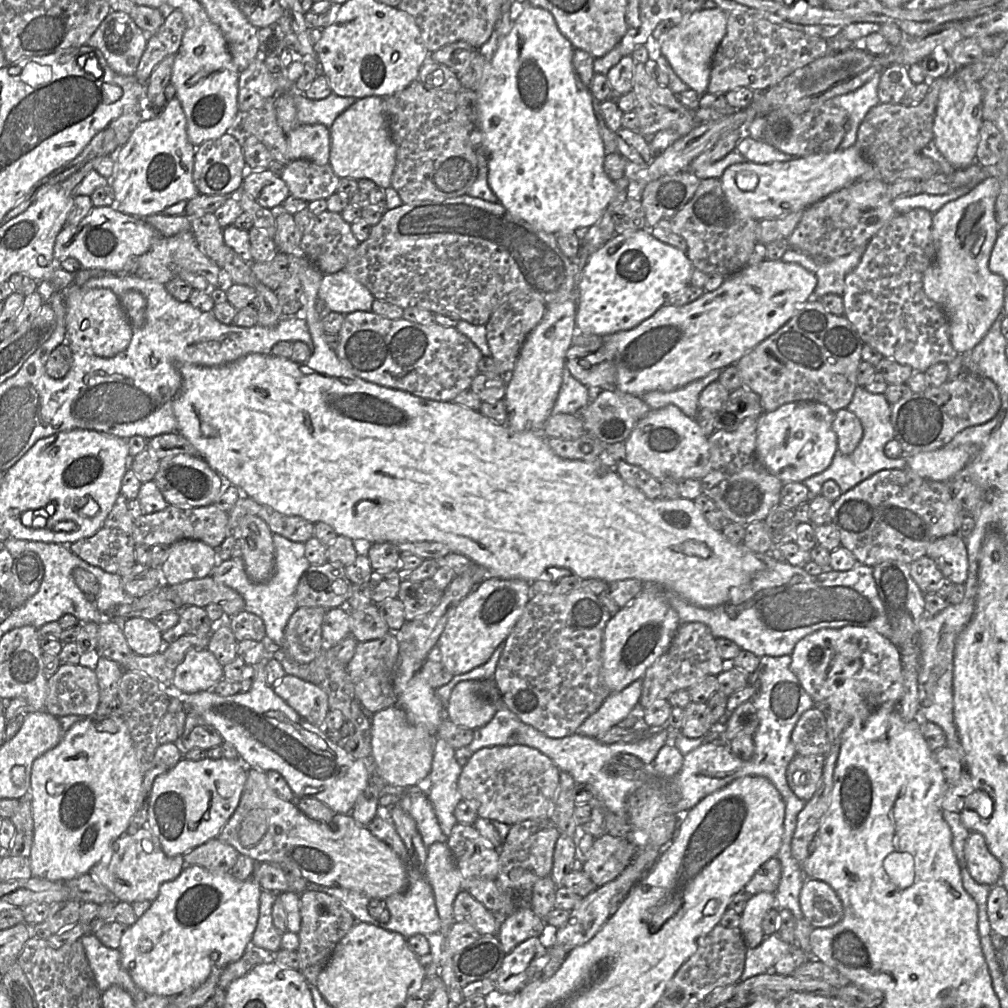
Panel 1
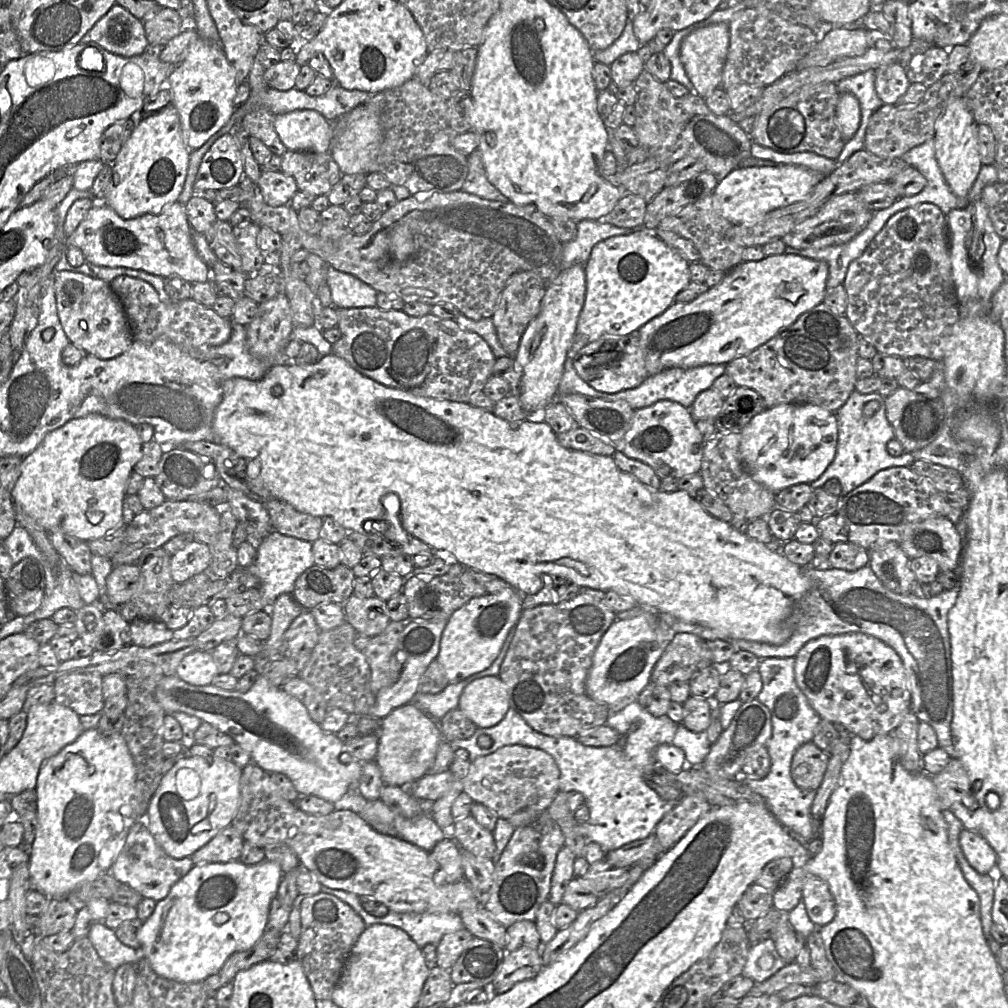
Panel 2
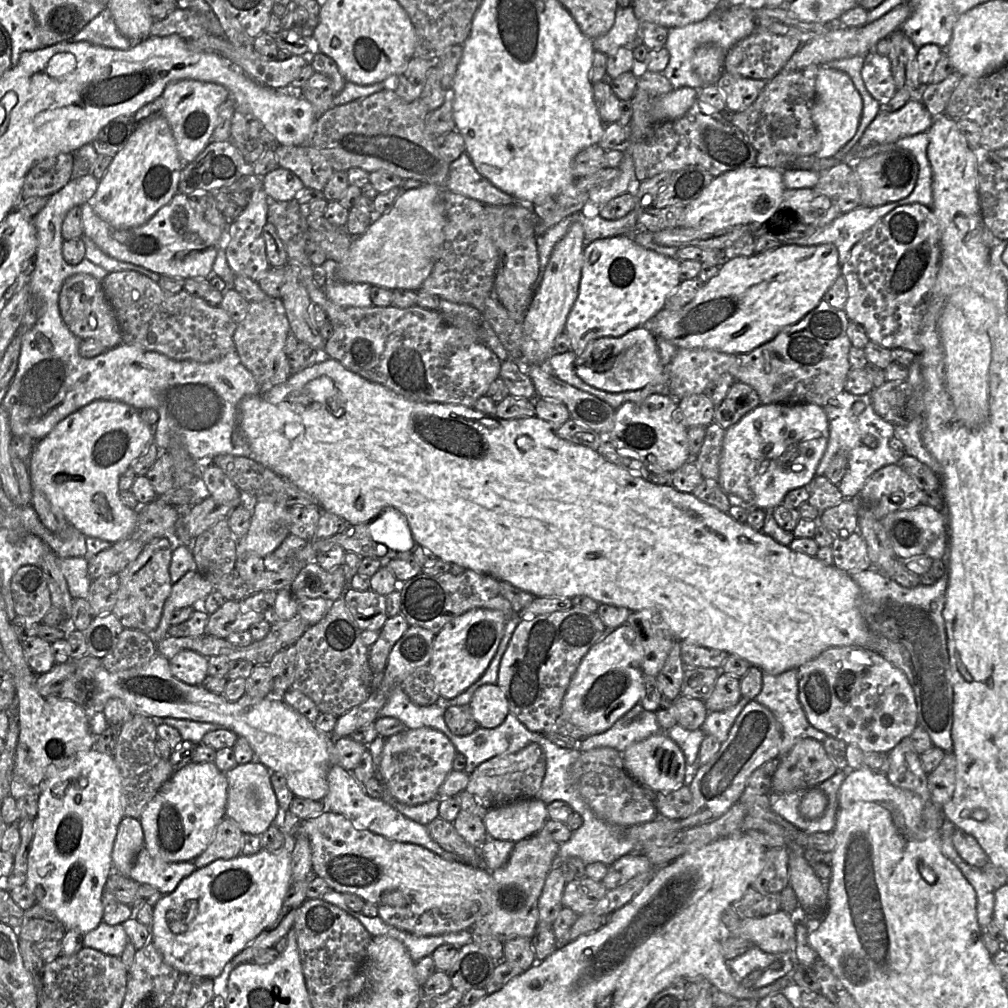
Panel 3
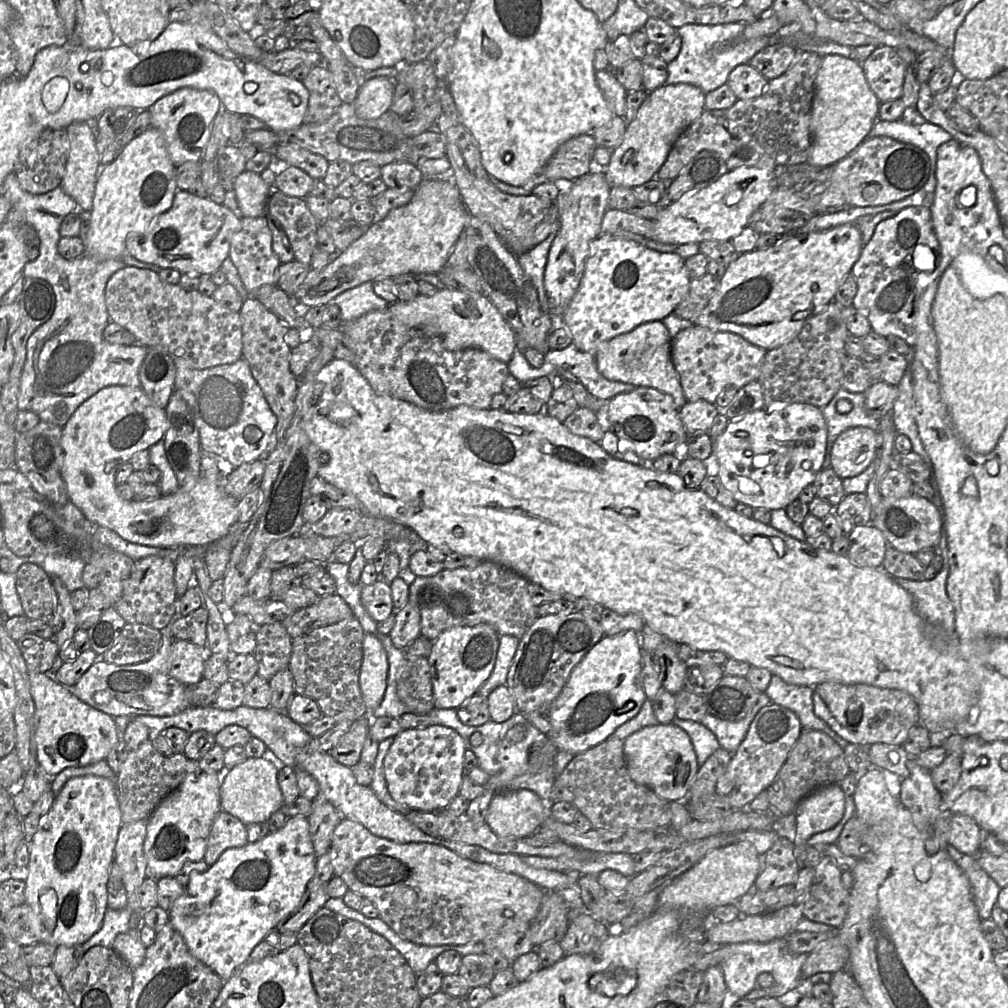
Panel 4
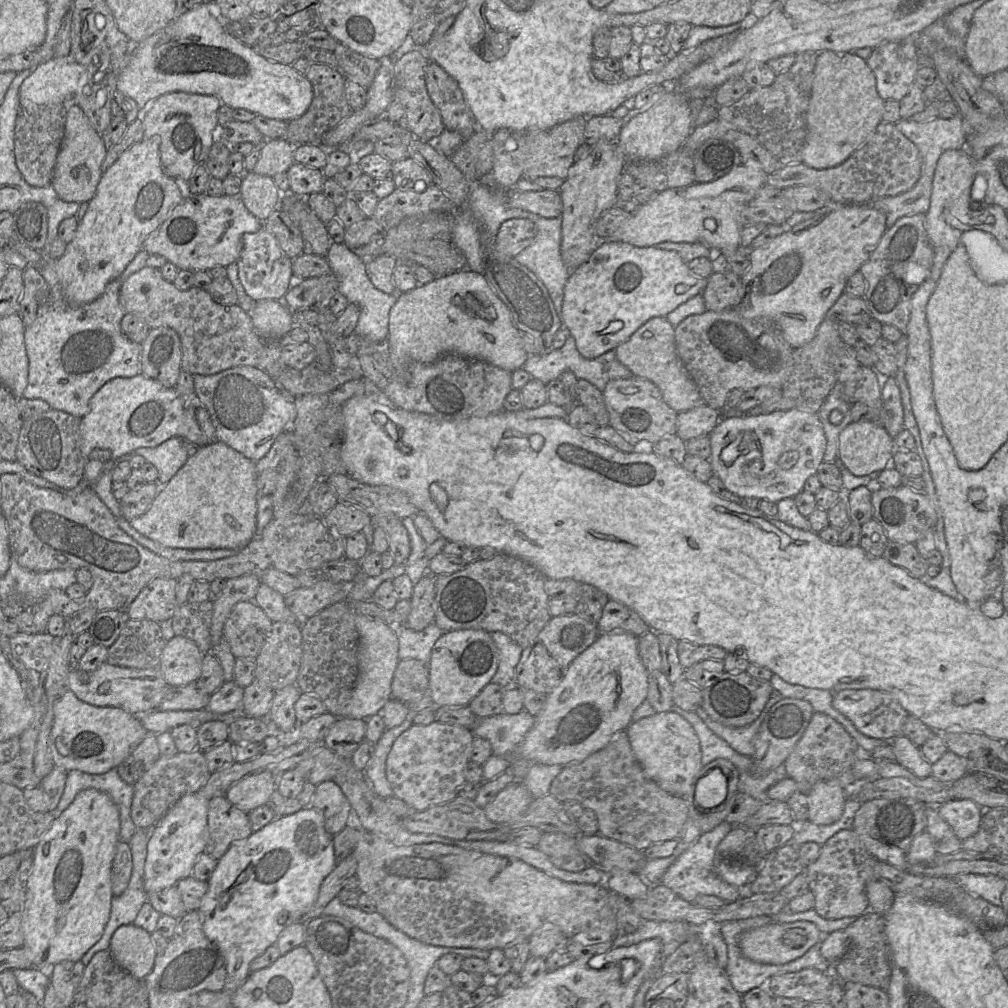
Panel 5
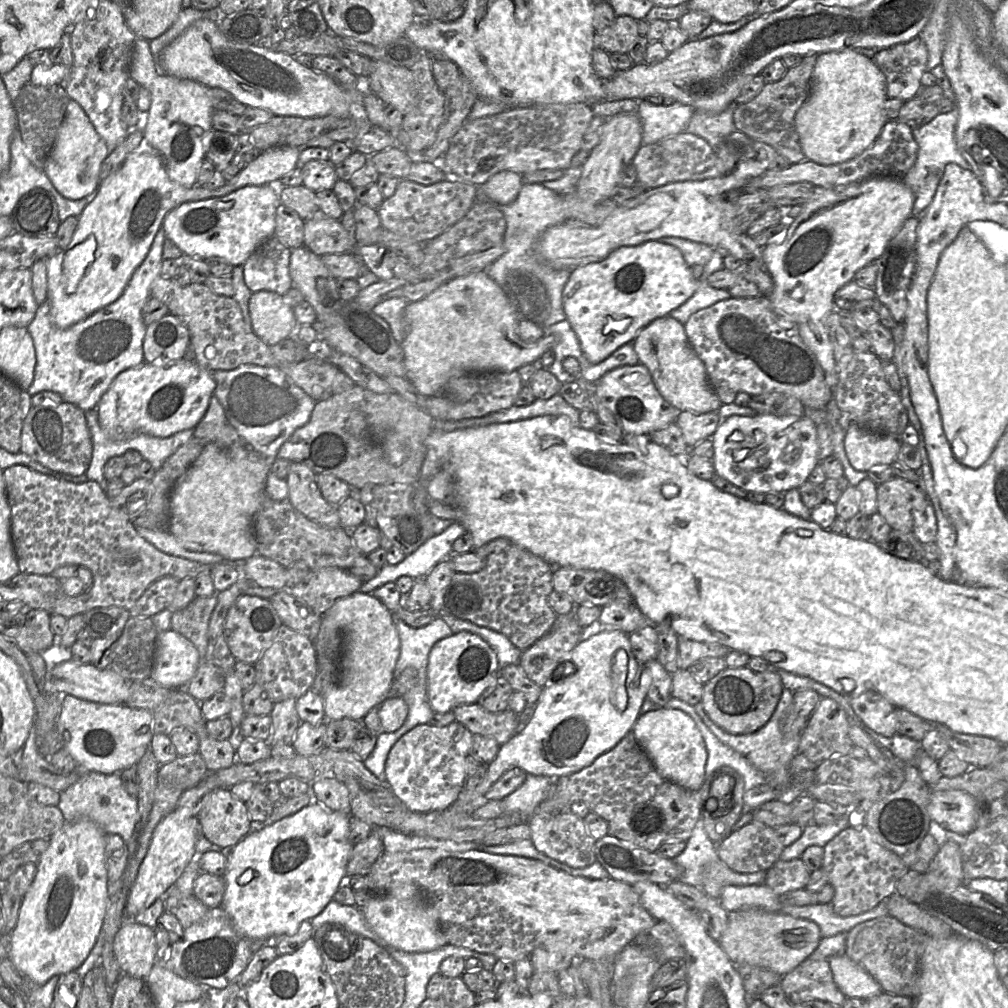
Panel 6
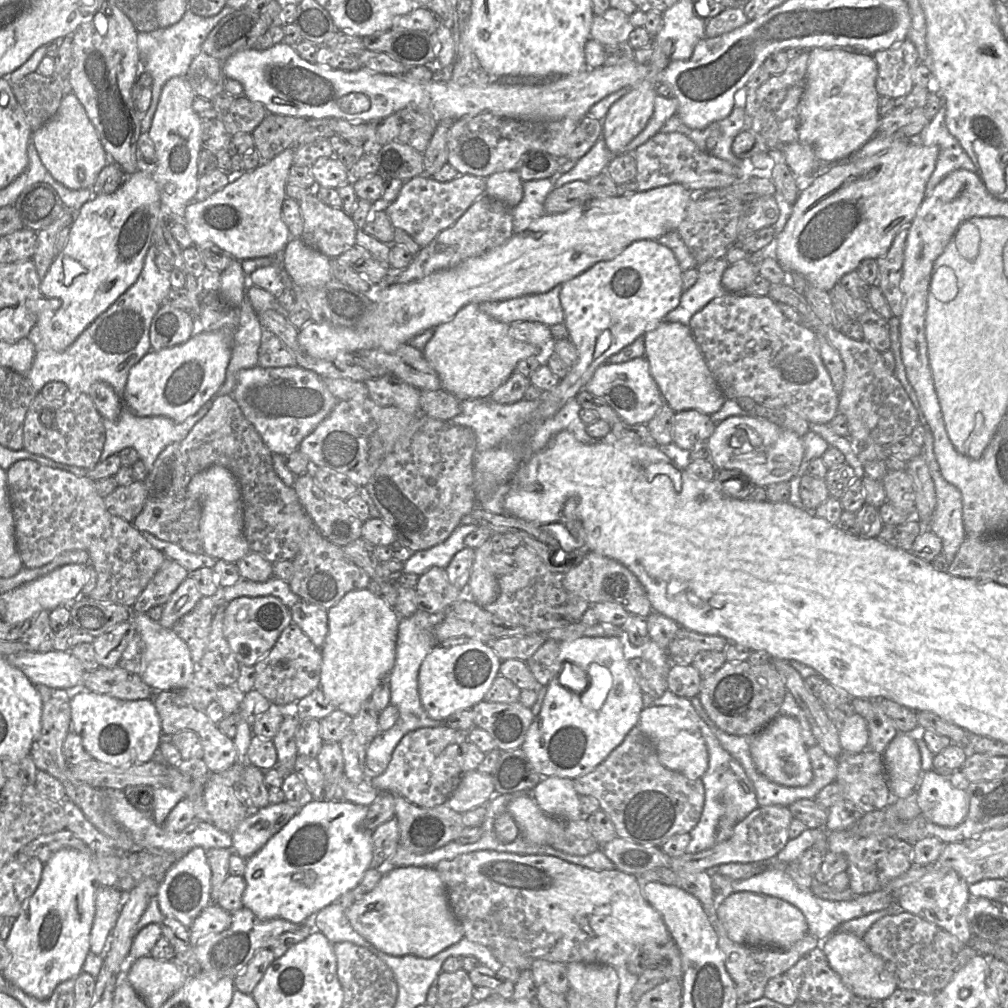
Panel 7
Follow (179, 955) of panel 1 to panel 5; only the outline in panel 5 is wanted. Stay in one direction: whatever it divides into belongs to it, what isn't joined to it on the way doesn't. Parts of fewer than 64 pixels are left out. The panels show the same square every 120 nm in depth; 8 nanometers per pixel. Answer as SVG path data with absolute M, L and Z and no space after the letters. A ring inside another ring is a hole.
M304 807L292 815L274 818L269 824L259 831L252 833L248 838L233 843L218 860L213 874L207 881L208 890L202 899L198 911L203 915L203 930L205 935L218 947L226 962L227 976L224 991L234 993L246 981L250 974L251 962L262 955L269 946L276 945L278 937L284 928L294 923L302 922L302 918L311 910L317 900L323 880L336 866L333 839L334 836L329 834L325 829L323 815L312 807Z

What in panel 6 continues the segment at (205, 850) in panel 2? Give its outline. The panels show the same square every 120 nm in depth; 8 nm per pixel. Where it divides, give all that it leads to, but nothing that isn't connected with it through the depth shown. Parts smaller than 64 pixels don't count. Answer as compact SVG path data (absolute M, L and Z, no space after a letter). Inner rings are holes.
M230 789L214 790L197 817L200 822L200 833L222 850L229 851L252 831L252 821L246 803L233 796Z

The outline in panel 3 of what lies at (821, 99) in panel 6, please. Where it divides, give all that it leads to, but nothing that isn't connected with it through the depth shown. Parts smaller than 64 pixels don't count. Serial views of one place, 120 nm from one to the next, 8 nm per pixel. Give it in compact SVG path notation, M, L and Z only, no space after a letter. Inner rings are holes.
M820 66L816 79L816 101L812 118L821 136L818 158L836 155L854 136L858 128L863 102L850 77L839 70Z

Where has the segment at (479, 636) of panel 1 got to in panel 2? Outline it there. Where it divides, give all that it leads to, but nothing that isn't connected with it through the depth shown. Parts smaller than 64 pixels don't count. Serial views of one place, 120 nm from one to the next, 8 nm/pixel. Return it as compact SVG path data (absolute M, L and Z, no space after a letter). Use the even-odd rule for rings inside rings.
M509 587L495 594L472 598L453 612L442 632L436 657L448 684L458 683L491 665L523 611L522 600L523 595Z

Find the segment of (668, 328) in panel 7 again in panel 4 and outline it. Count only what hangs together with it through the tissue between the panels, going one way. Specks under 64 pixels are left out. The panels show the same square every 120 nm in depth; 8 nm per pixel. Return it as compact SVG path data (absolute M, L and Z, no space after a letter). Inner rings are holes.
M662 321L642 324L628 333L605 341L597 347L594 355L598 371L606 379L636 387L655 388L670 394L679 409L687 402L672 361L672 338Z

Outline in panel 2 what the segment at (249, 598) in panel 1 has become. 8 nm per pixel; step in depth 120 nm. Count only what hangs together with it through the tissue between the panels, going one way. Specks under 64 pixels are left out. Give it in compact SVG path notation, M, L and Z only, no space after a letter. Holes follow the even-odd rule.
M271 531L256 549L256 558L247 570L260 579L259 591L264 600L264 609L270 609L277 597L283 593L291 594L296 579L314 565L312 542Z

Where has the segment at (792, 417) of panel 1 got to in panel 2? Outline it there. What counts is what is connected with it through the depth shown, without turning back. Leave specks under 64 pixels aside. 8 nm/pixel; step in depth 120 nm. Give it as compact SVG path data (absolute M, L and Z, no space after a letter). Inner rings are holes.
M779 404L764 409L741 430L740 454L745 470L774 493L796 484L810 484L836 454L838 428L834 412L814 404Z

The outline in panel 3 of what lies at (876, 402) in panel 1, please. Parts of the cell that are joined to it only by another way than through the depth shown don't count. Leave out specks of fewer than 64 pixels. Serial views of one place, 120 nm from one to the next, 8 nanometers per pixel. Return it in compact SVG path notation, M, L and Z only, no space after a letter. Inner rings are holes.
M843 390L823 408L829 421L829 439L815 476L823 476L833 457L836 454L844 454L848 459L848 467L838 484L838 488L844 498L853 498L875 471L887 465L897 464L905 453L899 453L889 447L889 441L895 434L895 426L876 413L873 408L871 394L854 395ZM855 402L865 404L865 409L859 416L854 415L852 412L852 406ZM866 435L872 435L876 439L877 446L875 448L869 448L863 443Z

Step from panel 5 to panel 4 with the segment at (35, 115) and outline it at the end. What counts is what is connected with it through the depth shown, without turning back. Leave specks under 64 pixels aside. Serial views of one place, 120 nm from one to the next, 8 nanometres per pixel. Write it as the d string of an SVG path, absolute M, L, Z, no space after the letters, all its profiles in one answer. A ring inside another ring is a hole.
M45 129L22 146L15 173L21 187L31 194L44 194L60 187L66 171L70 143L66 129Z

